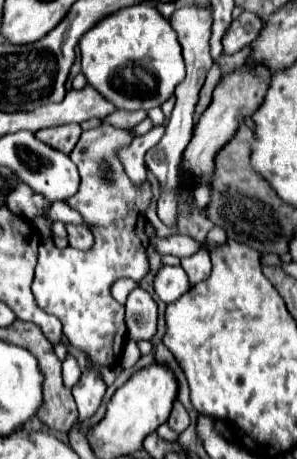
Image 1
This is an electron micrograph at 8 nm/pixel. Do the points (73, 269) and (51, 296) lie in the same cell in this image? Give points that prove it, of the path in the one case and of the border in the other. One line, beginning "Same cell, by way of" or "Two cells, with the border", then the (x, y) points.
Same cell, by way of (60, 282)

